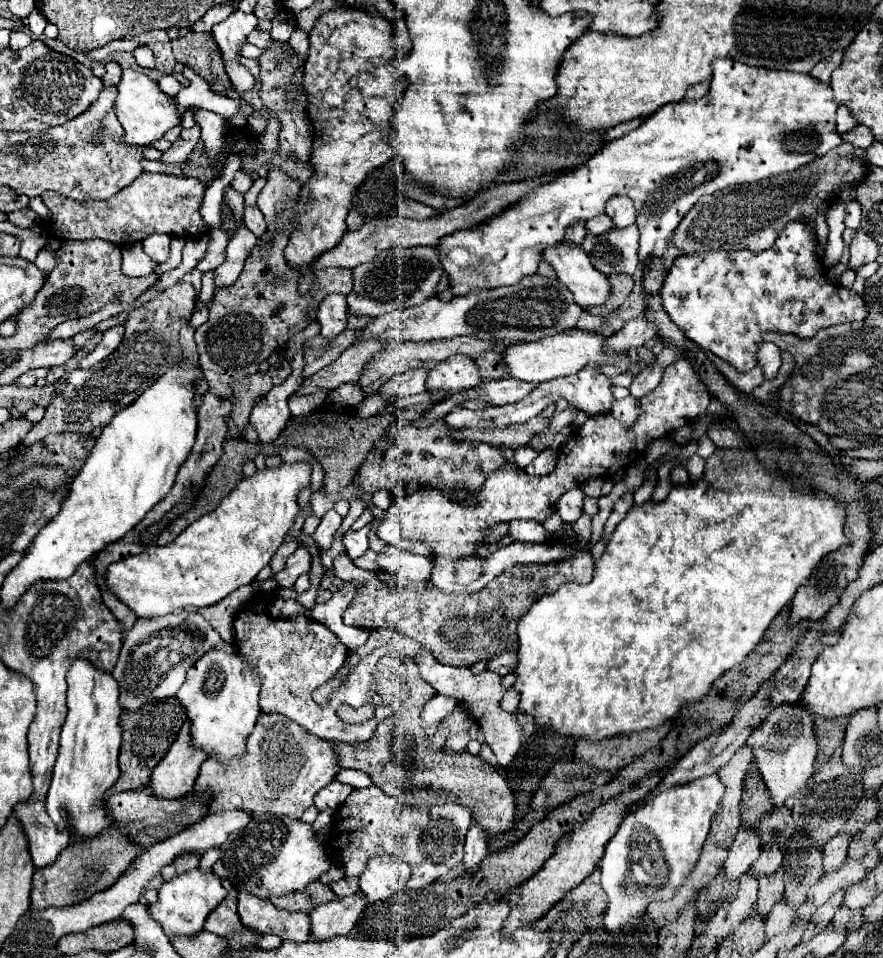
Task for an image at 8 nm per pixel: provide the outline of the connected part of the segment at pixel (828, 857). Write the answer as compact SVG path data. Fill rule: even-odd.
M840 834L840 836L832 838L828 844L824 844L822 866L824 866L826 874L832 874L832 870L838 870L840 866L844 866L848 844L850 844L850 838L846 834Z

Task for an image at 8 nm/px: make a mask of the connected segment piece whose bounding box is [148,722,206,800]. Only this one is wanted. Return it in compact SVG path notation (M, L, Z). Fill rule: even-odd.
M190 722L180 728L180 734L166 758L152 770L148 788L158 798L176 800L192 792L200 764L206 760L202 750L190 746Z

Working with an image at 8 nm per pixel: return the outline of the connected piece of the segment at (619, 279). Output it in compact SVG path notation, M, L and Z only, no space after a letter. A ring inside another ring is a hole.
M614 274L608 278L610 280L610 286L612 286L612 292L610 292L610 298L606 302L606 306L600 306L600 308L588 308L590 314L600 314L600 316L608 316L610 312L614 312L616 308L622 306L622 302L628 298L628 294L632 292L632 286L634 286L634 280L632 276L628 274Z

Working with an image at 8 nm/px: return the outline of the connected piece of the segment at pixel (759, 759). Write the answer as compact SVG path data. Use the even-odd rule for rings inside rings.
M780 704L778 708L772 710L764 726L754 730L746 740L746 744L752 746L754 762L772 796L774 808L784 806L784 802L790 796L794 796L800 788L804 788L812 778L814 758L816 758L816 738L812 726L814 726L814 718L808 710L794 704Z

